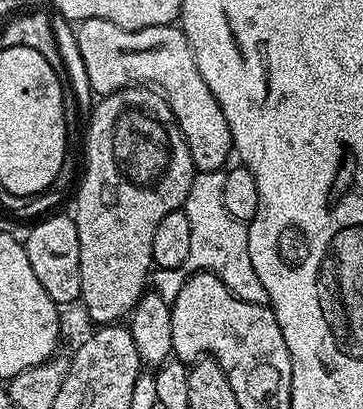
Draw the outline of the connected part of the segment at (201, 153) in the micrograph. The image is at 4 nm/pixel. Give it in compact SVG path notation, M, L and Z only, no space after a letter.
M91 18L80 21L76 28L77 52L81 55L85 76L98 97L118 92L126 87L127 82L156 86L175 114L179 130L191 150L194 169L197 172L219 172L230 163L229 156L231 160L234 155L233 139L223 106L219 106L215 94L211 94L211 86L203 82L195 54L180 27L164 24L127 30L115 26L115 22Z

